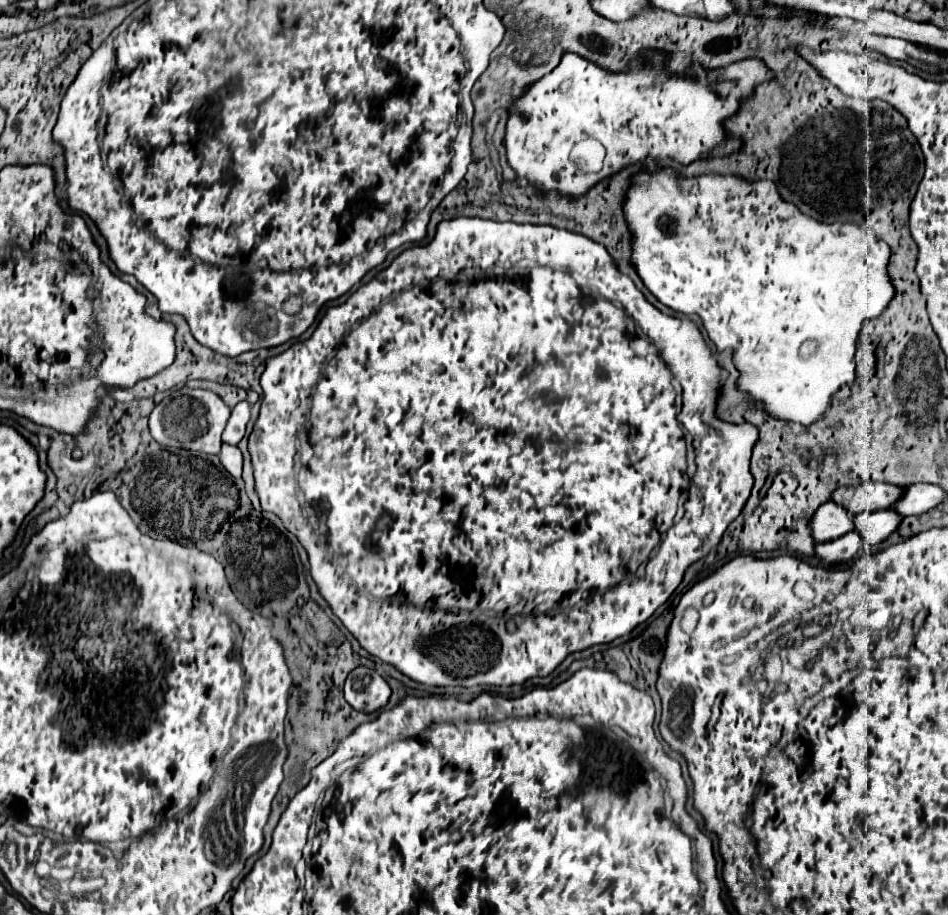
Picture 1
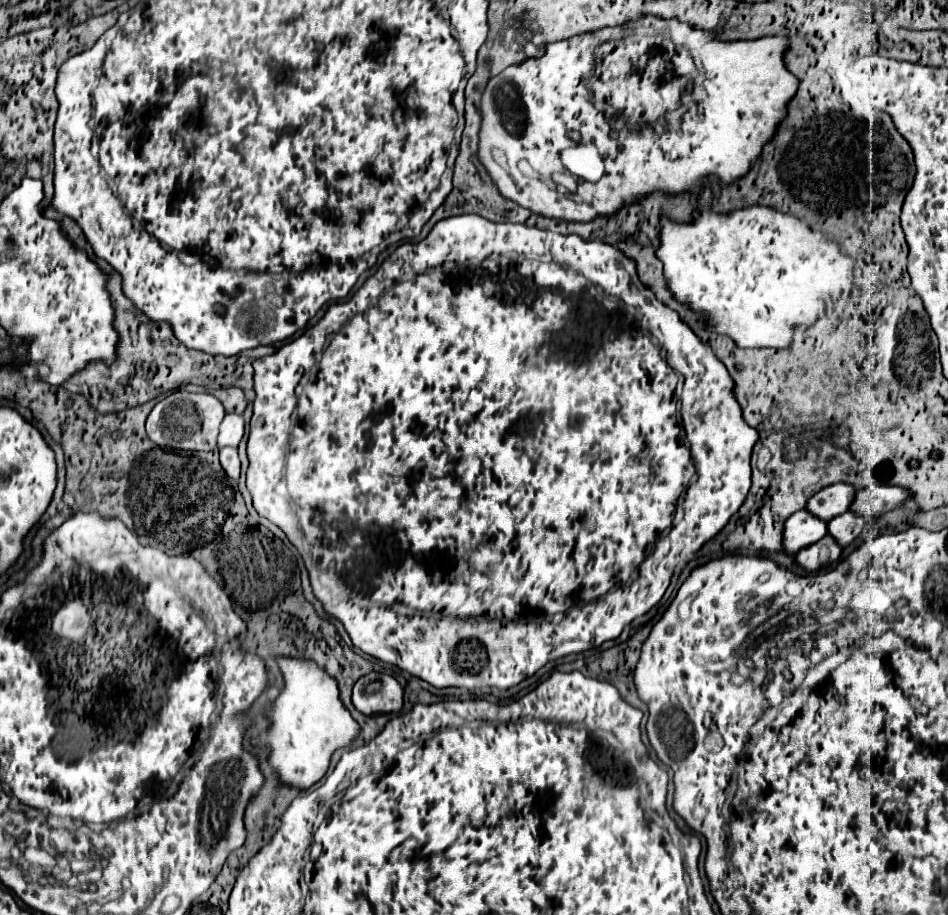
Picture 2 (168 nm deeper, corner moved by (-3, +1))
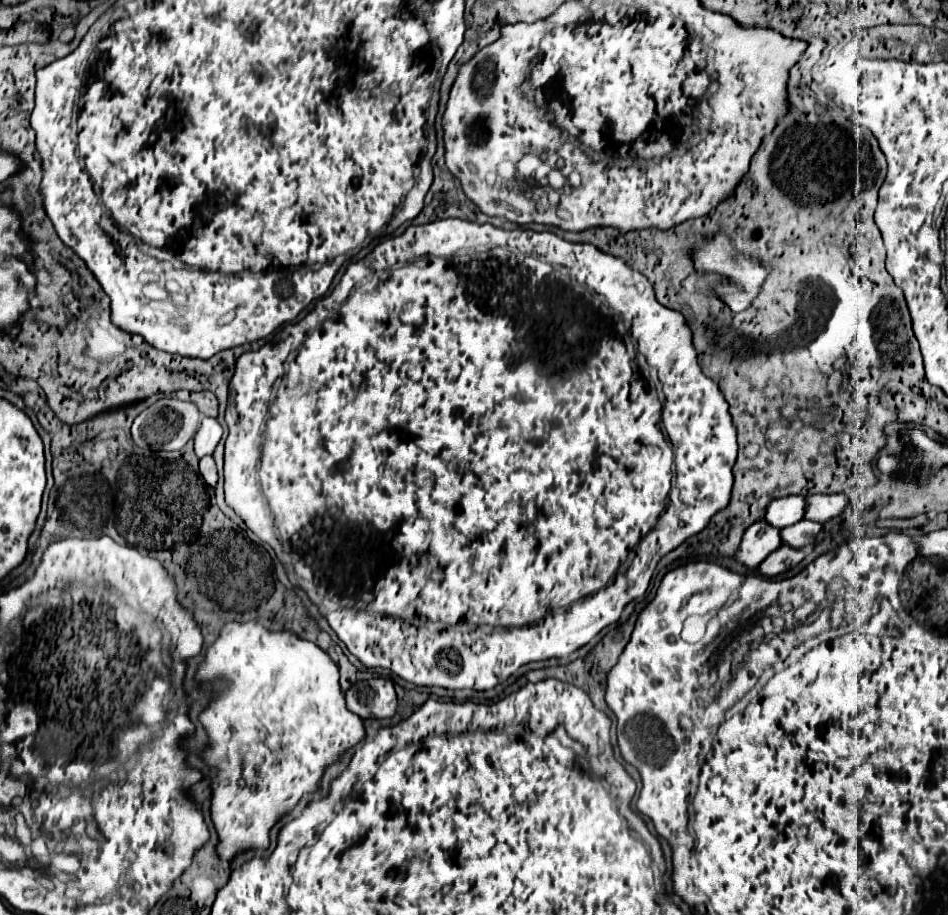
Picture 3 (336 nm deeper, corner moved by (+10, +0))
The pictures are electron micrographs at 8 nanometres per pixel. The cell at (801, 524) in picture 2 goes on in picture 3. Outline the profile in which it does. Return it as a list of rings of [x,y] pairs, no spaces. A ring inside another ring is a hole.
[[[755,522],[743,532],[735,560],[741,562],[743,566],[755,570],[779,546],[781,546],[779,530],[771,528],[769,524]]]

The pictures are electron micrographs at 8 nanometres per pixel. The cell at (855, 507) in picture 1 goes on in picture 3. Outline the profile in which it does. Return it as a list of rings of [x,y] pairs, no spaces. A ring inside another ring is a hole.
[[[783,496],[771,500],[765,508],[763,522],[771,524],[773,528],[785,528],[803,518],[803,496]]]

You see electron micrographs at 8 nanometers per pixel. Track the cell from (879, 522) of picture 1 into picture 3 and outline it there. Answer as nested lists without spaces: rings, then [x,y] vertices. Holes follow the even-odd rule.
[[[799,520],[797,524],[783,528],[779,532],[779,536],[781,536],[781,542],[791,546],[791,548],[805,548],[807,544],[811,544],[811,536],[819,534],[819,528],[823,528],[823,526],[817,522]]]

